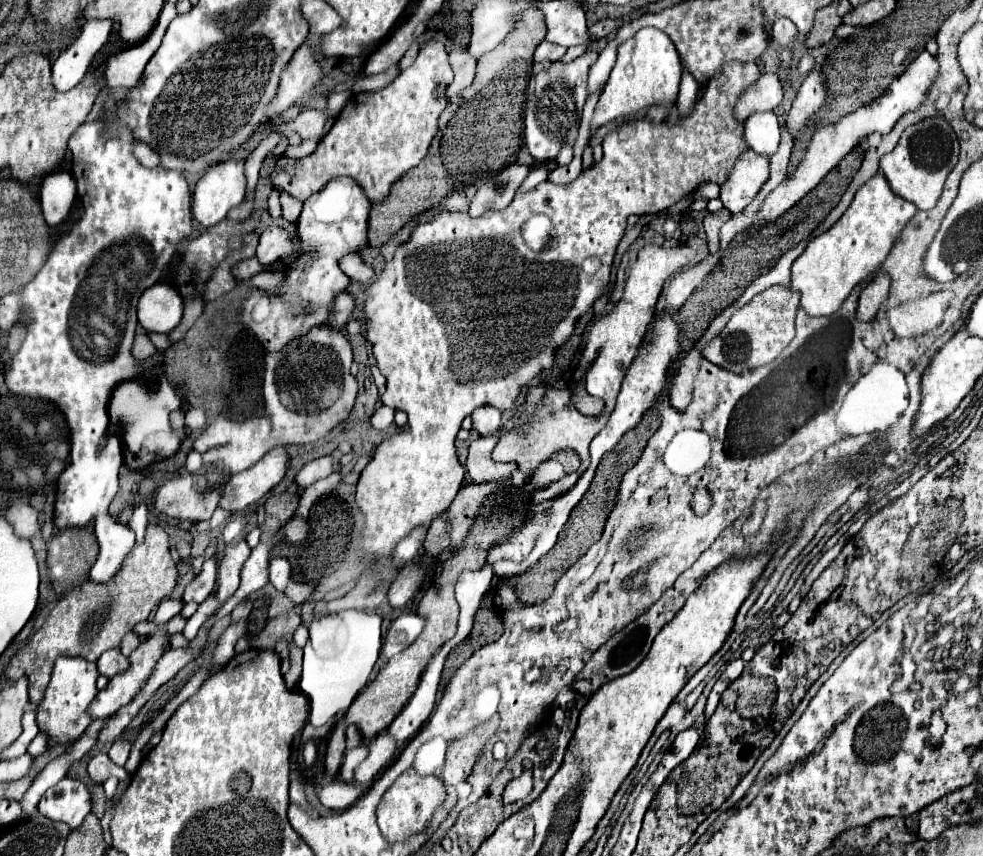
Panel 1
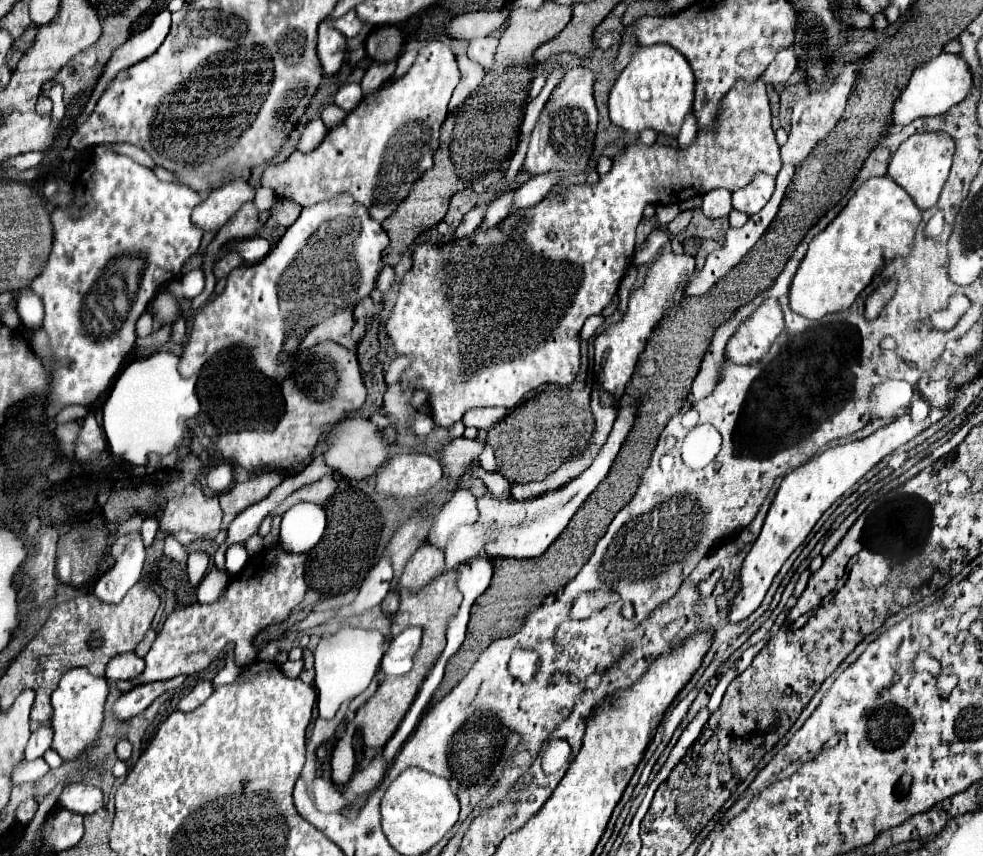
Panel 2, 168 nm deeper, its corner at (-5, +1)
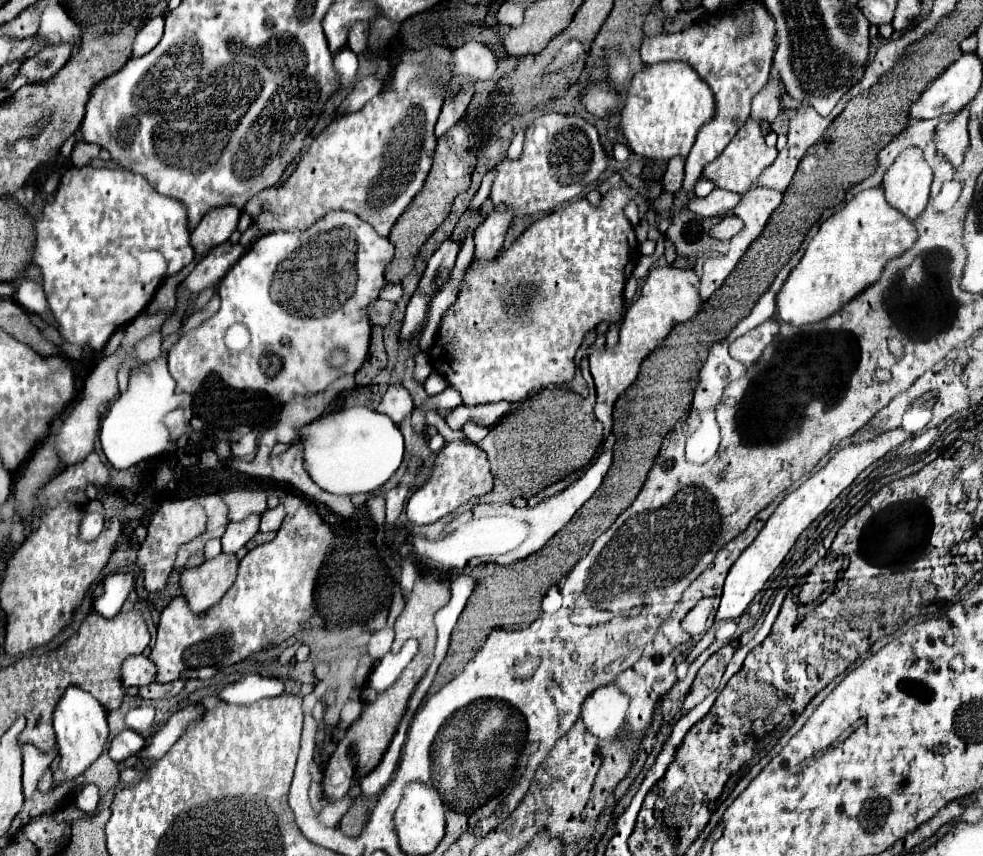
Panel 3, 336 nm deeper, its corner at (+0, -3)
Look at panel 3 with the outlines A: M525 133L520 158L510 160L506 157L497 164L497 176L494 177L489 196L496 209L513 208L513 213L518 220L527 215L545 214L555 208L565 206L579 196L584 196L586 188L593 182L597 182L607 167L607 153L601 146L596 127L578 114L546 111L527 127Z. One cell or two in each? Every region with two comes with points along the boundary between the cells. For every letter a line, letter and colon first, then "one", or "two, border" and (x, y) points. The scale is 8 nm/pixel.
A: one

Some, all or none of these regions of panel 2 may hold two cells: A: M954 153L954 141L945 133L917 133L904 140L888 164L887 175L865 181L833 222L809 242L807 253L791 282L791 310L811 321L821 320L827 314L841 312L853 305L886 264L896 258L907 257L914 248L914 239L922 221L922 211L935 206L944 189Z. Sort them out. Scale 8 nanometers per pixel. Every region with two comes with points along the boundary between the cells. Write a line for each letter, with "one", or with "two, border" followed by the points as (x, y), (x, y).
A: two, border (887, 175), (906, 193), (922, 210)

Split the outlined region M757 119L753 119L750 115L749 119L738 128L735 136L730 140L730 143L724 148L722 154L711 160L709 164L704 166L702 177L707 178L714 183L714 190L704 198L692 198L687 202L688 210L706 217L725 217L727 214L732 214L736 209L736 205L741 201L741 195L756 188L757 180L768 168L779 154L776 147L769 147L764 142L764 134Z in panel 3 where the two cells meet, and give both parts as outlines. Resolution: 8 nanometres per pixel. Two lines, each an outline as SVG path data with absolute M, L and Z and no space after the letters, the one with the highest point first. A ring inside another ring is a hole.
M750 115L749 119L738 128L735 136L730 140L730 143L724 148L722 154L711 160L709 164L704 166L702 177L707 178L714 187L727 190L729 192L736 192L736 194L743 195L745 192L749 192L756 188L757 180L760 179L760 175L764 172L765 168L768 168L779 154L776 147L769 147L764 142L764 134L762 134L762 128L757 119L753 119Z
M714 187L714 190L704 198L692 198L687 202L688 210L706 217L725 217L732 214L741 201L741 195Z

